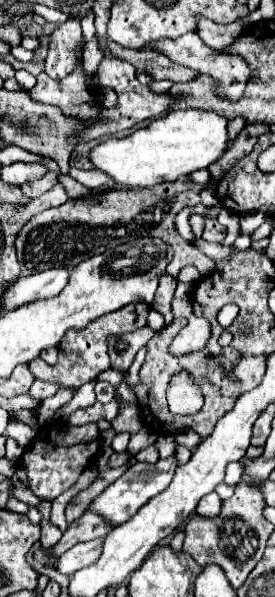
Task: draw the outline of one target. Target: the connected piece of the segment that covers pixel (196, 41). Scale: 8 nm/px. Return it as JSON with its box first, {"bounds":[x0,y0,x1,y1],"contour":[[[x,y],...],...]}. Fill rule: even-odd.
{"bounds":[143,32,251,102],"contour":[[[189,32],[185,36],[179,36],[177,40],[155,40],[153,44],[147,44],[143,50],[161,52],[161,54],[169,56],[173,62],[177,62],[177,64],[181,64],[185,68],[191,68],[200,74],[211,76],[217,82],[216,91],[218,94],[230,102],[237,102],[241,98],[241,94],[245,90],[245,82],[251,76],[251,72],[249,72],[249,68],[247,68],[243,58],[233,56],[233,54],[225,54],[225,52],[217,52],[217,50],[205,46],[203,40],[197,34],[193,34],[193,32]]]}

